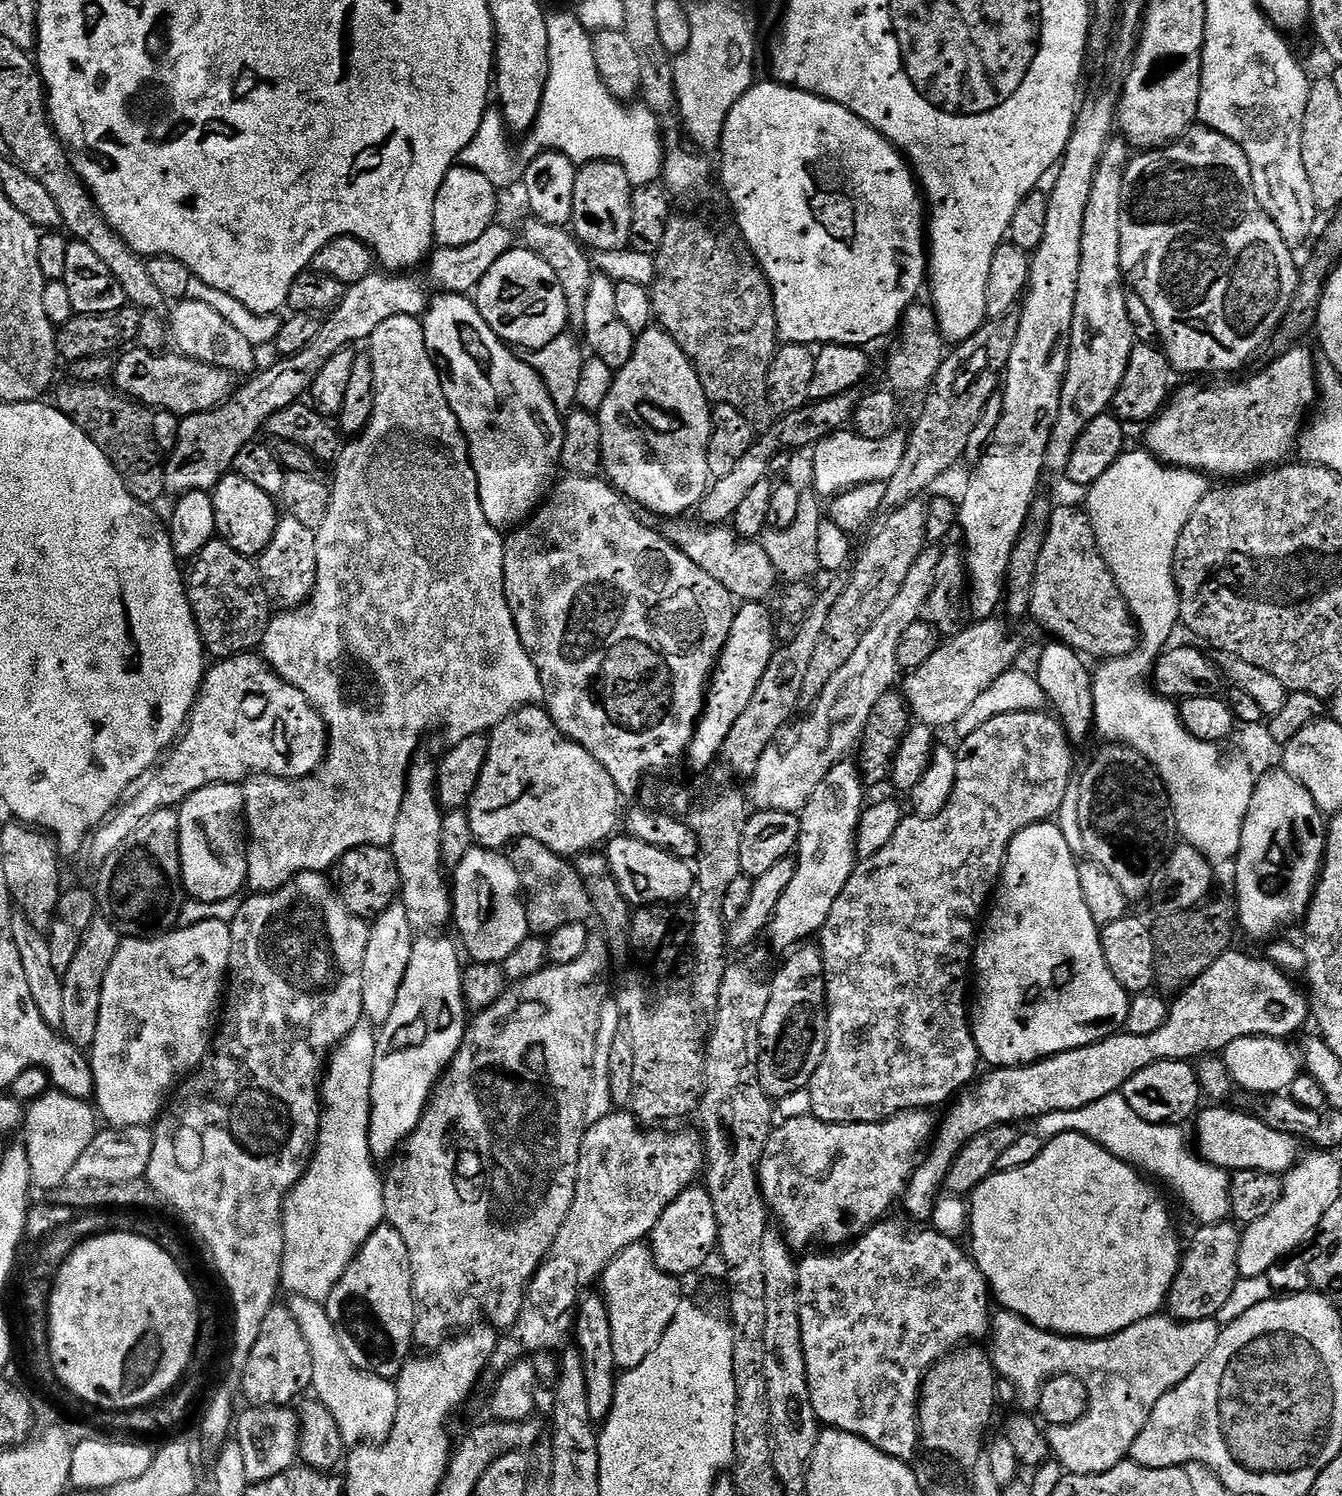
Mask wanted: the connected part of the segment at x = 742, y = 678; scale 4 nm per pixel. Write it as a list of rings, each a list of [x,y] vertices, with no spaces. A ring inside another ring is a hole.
[[[760,602],[745,603],[735,611],[731,630],[719,653],[716,669],[712,674],[718,680],[718,684],[715,684],[716,696],[712,706],[712,712],[716,712],[716,718],[712,724],[728,724],[732,727],[741,716],[742,710],[749,704],[774,651],[772,621],[774,620],[771,611]]]

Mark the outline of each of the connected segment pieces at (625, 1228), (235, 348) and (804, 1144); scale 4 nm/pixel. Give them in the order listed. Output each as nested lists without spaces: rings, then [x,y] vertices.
[[[612,1110],[596,1123],[589,1123],[580,1137],[576,1193],[557,1232],[551,1252],[560,1252],[564,1260],[572,1260],[572,1264],[576,1264],[576,1272],[580,1272],[580,1280],[585,1280],[588,1286],[595,1285],[601,1279],[608,1264],[621,1252],[621,1246],[641,1243],[651,1235],[662,1213],[687,1188],[697,1183],[696,1175],[699,1177],[705,1167],[702,1140],[695,1131],[660,1131],[664,1130],[645,1130],[631,1111]]]
[[[191,298],[179,301],[169,313],[168,330],[179,347],[177,349],[189,359],[204,361],[233,373],[246,372],[254,364],[254,345],[205,303]]]
[[[909,1110],[878,1124],[827,1124],[809,1114],[784,1120],[773,1127],[766,1142],[759,1177],[764,1182],[776,1180],[766,1200],[771,1211],[780,1215],[784,1223],[783,1239],[793,1253],[808,1250],[803,1248],[810,1247],[812,1240],[819,1236],[824,1236],[828,1244],[836,1244],[832,1246],[843,1245],[853,1239],[852,1228],[856,1234],[863,1234],[885,1219],[884,1211],[905,1195],[918,1164],[916,1155],[920,1152],[920,1143],[933,1137],[934,1120],[932,1122],[928,1114],[924,1110]]]

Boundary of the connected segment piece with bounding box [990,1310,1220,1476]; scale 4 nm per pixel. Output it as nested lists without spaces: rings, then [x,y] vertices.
[[[1007,1310],[997,1313],[990,1320],[992,1367],[996,1369],[1001,1381],[1009,1380],[1016,1387],[1016,1392],[1022,1399],[1032,1400],[1035,1396],[1037,1399],[1041,1395],[1043,1384],[1054,1376],[1073,1376],[1078,1378],[1078,1382],[1082,1382],[1082,1386],[1086,1386],[1088,1408],[1083,1418],[1073,1424],[1049,1427],[1046,1432],[1051,1455],[1061,1460],[1059,1463],[1065,1473],[1074,1476],[1097,1476],[1125,1463],[1130,1452],[1129,1446],[1143,1427],[1146,1413],[1155,1405],[1156,1400],[1178,1387],[1206,1359],[1220,1336],[1220,1328],[1215,1319],[1181,1322],[1167,1315],[1157,1314],[1107,1338],[1077,1338],[1036,1328],[1028,1320]]]

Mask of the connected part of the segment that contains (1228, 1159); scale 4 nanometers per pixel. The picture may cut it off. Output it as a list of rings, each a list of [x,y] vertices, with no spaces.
[[[1212,1106],[1195,1117],[1196,1140],[1200,1143],[1198,1152],[1203,1159],[1216,1168],[1223,1168],[1229,1173],[1267,1172],[1284,1174],[1297,1163],[1296,1148],[1298,1142],[1293,1136],[1270,1130],[1255,1115],[1244,1112],[1231,1112],[1224,1106]]]

